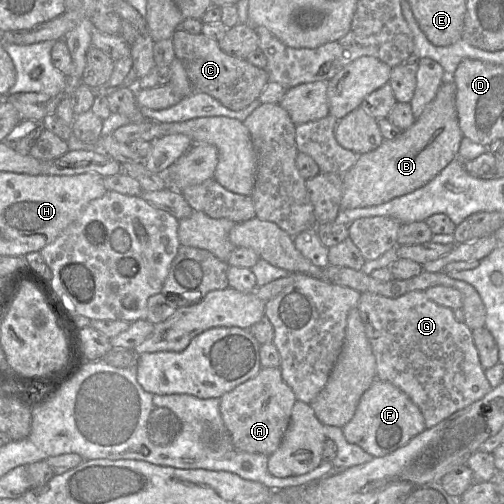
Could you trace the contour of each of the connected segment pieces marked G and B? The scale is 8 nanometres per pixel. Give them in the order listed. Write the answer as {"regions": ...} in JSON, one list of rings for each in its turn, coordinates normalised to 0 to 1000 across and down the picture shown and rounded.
{"regions":[[[[823,575],[786,591],[716,581],[708,613],[744,706],[746,752],[774,758],[808,782],[839,821],[845,851],[956,792],[978,772],[952,722],[938,657],[921,639],[905,637],[897,613],[849,593],[843,577]]],[[[887,153],[869,177],[861,196],[812,254],[800,258],[790,272],[778,278],[760,278],[744,298],[712,308],[708,321],[679,347],[675,415],[690,417],[748,409],[839,371],[899,315],[909,312],[911,290],[919,274],[905,218],[905,171],[895,153]]]]}

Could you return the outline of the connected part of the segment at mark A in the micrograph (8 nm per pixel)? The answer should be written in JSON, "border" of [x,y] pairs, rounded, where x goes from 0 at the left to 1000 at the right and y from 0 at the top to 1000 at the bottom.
{"border":[[[556,728],[520,730],[506,748],[437,790],[437,819],[472,893],[536,905],[563,869],[587,796],[583,778],[560,750]]]}

